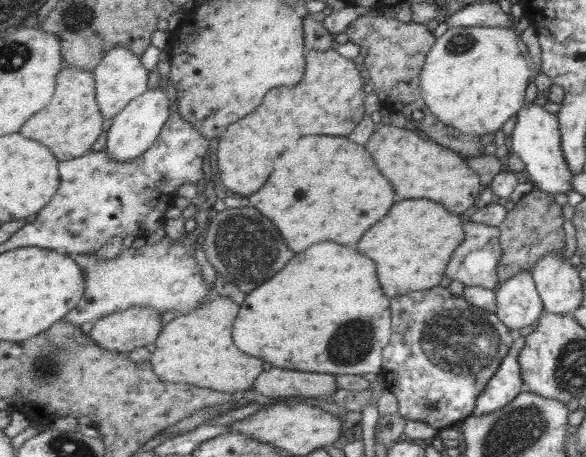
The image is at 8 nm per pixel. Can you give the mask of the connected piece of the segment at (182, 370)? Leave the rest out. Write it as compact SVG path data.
M210 289L206 301L162 327L150 360L155 374L166 382L192 384L223 393L242 394L252 389L264 362L240 352L234 344L232 330L238 312L238 303L232 298Z

